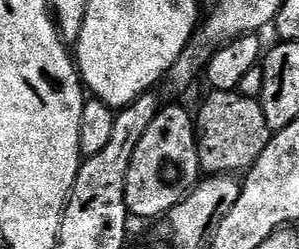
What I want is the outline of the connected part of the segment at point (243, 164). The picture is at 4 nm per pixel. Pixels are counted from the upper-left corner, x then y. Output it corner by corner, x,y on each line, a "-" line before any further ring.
214,90
202,102
202,107
196,110
196,133
198,135
198,168
203,175
233,174
241,175
249,171
256,159
268,148
272,131
264,116
261,101
238,93
237,90

